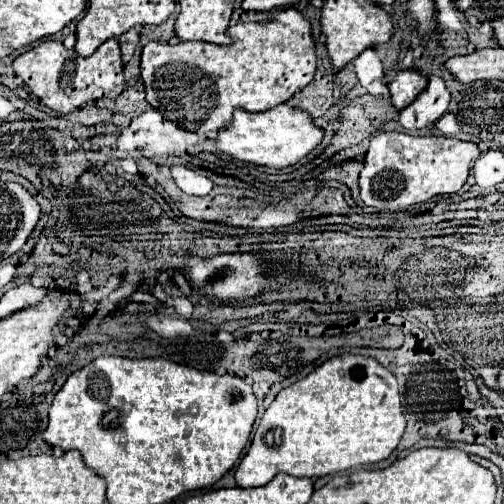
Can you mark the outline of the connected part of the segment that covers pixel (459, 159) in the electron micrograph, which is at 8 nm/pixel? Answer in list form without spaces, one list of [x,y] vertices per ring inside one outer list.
[[[403,132],[377,134],[365,154],[365,168],[359,176],[361,200],[379,212],[405,212],[413,204],[427,202],[439,194],[453,194],[463,188],[469,164],[479,158],[473,142],[445,136],[409,136]]]

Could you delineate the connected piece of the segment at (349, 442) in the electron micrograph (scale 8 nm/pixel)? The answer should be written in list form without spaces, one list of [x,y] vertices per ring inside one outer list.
[[[333,356],[303,380],[283,388],[265,410],[251,448],[235,470],[237,486],[255,488],[285,472],[319,478],[361,464],[381,462],[397,448],[405,430],[397,378],[375,358]]]

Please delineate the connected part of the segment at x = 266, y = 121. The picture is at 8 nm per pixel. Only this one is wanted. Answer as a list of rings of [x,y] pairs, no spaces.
[[[281,104],[263,114],[251,114],[251,112],[237,110],[233,114],[233,124],[229,124],[229,128],[223,128],[221,132],[217,132],[215,142],[221,148],[221,152],[225,152],[237,160],[251,162],[257,166],[269,166],[269,168],[287,168],[287,166],[297,164],[309,152],[313,152],[321,144],[323,136],[325,136],[325,132],[313,124],[311,114],[307,114],[299,108]]]

